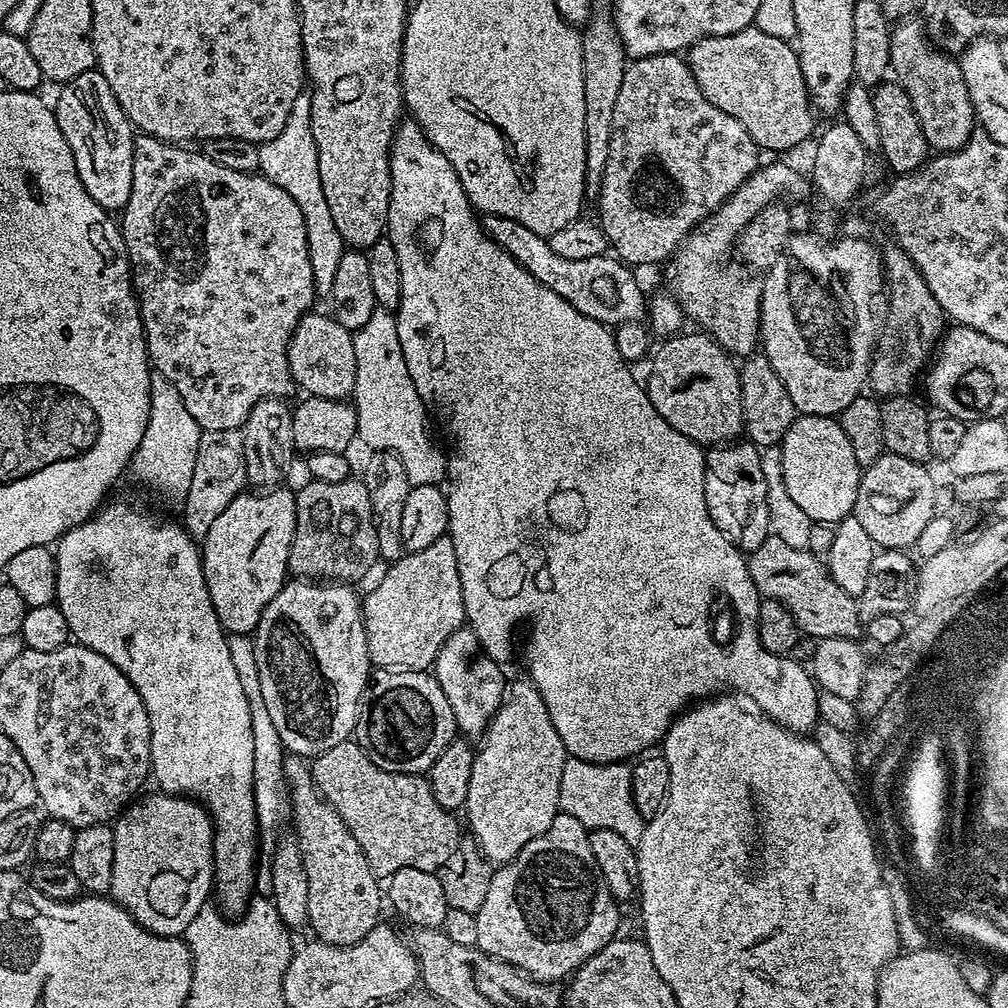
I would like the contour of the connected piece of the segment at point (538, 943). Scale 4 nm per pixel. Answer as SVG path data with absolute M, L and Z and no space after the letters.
M559 811L546 834L538 834L538 838L526 842L510 863L499 865L493 871L490 891L476 912L477 948L488 956L521 968L534 980L560 982L560 979L571 977L591 956L598 954L602 946L617 939L621 905L610 894L598 870L598 862L594 862L588 833L589 829L584 828L578 818Z

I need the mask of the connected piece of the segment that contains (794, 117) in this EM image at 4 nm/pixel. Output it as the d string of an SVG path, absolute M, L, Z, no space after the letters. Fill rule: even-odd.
M753 26L738 34L702 38L687 49L686 59L702 94L718 110L738 118L757 148L765 153L788 152L813 139L817 117L802 78L799 51L789 41L762 34Z

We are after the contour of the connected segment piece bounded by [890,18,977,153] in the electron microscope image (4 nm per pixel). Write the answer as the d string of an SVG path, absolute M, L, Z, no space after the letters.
M909 18L899 21L893 27L890 72L895 83L902 85L906 94L910 94L914 114L918 114L918 122L922 126L922 134L926 134L929 149L937 153L957 152L963 144L967 144L977 127L970 91L966 90L959 59L955 55L941 52L928 39L925 25L918 21L919 19Z

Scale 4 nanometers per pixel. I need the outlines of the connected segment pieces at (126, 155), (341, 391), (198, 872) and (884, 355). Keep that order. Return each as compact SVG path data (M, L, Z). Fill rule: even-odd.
M98 70L78 74L59 89L60 97L54 103L58 130L66 138L74 154L74 166L86 194L98 202L109 214L119 213L130 198L130 186L134 182L132 169L132 142L134 129L122 114L122 106L110 90L110 82L102 78Z
M317 310L309 311L298 322L288 343L288 365L295 387L305 388L308 396L330 398L331 400L348 400L355 386L355 354L353 329L342 326L330 314L324 316Z
M159 790L153 793L153 796L141 795L133 799L112 824L114 874L110 877L110 896L146 931L180 938L186 926L190 926L194 914L198 914L198 910L209 903L214 892L212 818L203 804L187 796L169 796Z
M899 246L891 247L882 252L882 280L886 292L888 288L888 313L884 316L884 324L882 320L882 331L868 371L871 391L880 398L906 396L913 391L911 388L915 384L917 387L938 341L946 331L946 317L938 306L938 298L930 294L930 286L926 286L912 259Z

